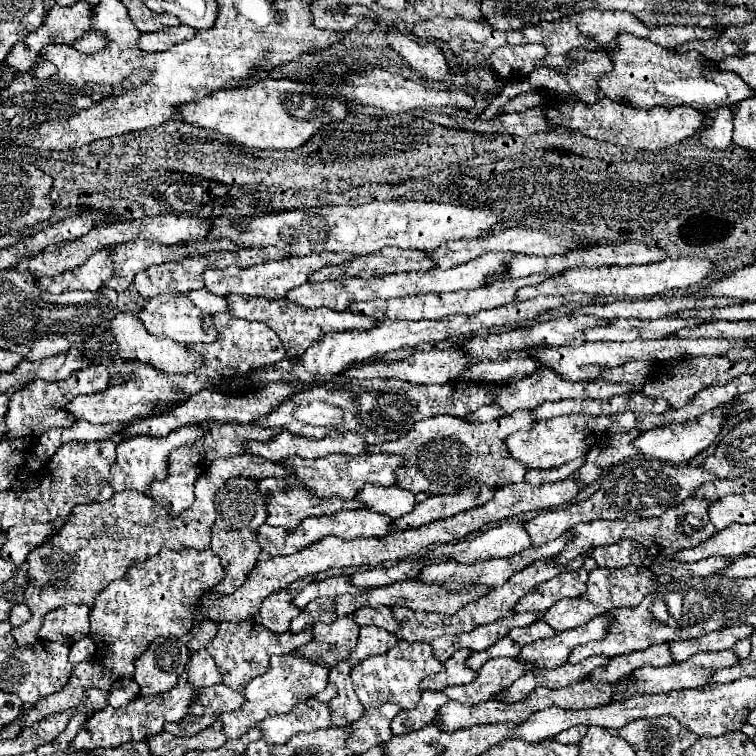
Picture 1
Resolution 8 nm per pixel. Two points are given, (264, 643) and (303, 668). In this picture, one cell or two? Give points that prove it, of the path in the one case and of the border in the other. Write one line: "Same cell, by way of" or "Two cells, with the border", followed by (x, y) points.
Two cells, with the border (244, 692), (247, 683), (268, 671), (271, 657), (290, 655), (293, 651), (298, 650)

